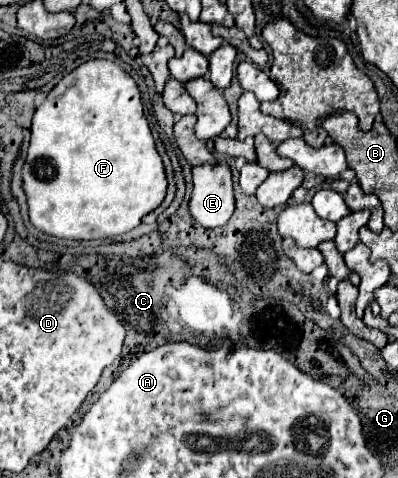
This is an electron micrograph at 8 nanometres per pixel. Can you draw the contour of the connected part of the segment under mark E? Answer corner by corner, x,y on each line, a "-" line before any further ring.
202,164
192,170
194,192
190,200
190,212
204,228
224,226
234,214
234,182
232,170
224,164

